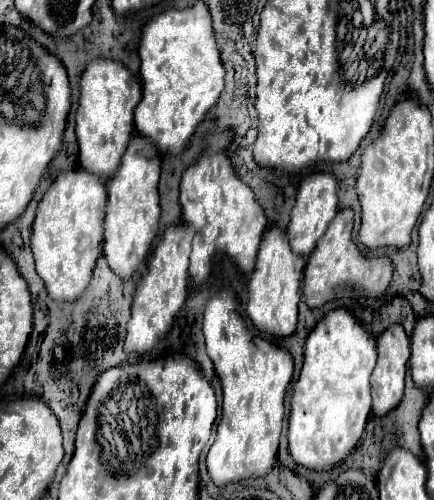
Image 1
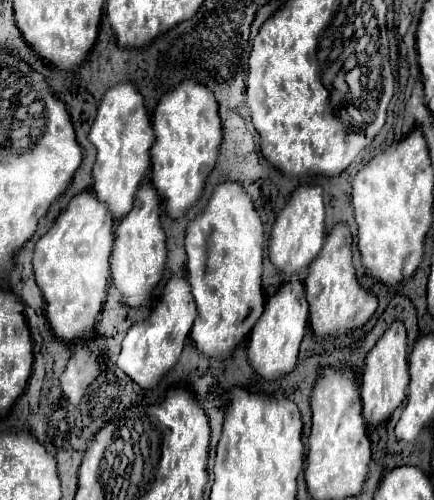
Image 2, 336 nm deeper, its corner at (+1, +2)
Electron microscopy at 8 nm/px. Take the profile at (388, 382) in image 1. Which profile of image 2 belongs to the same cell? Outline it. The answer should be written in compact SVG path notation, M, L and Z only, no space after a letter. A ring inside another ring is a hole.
M393 322L379 342L371 348L365 358L365 368L361 376L361 400L363 400L363 418L367 424L387 422L393 410L405 400L407 384L409 384L409 368L407 368L407 334L403 322Z

